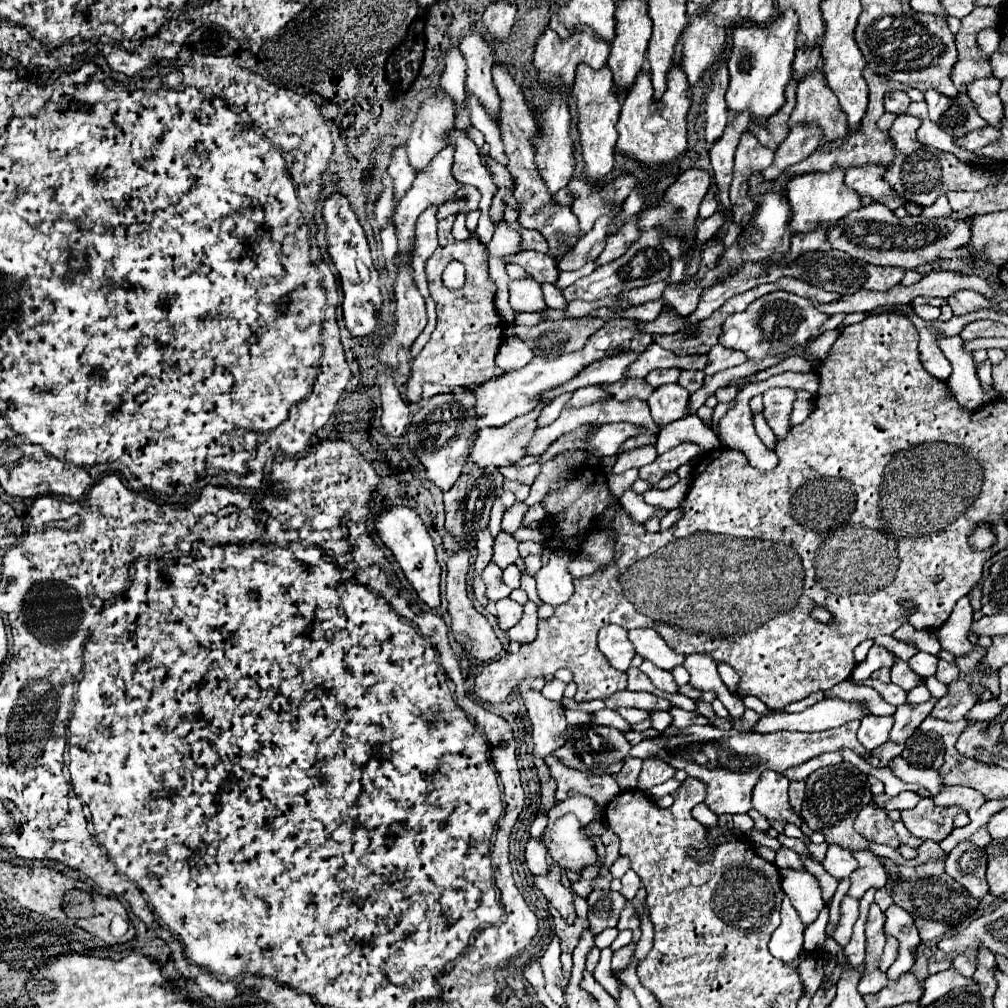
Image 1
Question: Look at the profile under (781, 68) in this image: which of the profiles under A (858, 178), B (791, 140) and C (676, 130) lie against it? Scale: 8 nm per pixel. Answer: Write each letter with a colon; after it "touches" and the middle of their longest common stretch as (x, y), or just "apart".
A: apart
B: apart
C: apart

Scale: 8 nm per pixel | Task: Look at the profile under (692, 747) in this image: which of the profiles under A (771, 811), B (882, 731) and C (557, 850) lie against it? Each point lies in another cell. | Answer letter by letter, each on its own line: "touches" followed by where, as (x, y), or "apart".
A: touches (759, 780)
B: touches (859, 741)
C: apart

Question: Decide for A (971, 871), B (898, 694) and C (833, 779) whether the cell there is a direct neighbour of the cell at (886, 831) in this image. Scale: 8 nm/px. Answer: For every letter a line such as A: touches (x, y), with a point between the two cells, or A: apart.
A: apart
B: apart
C: touches (872, 841)

